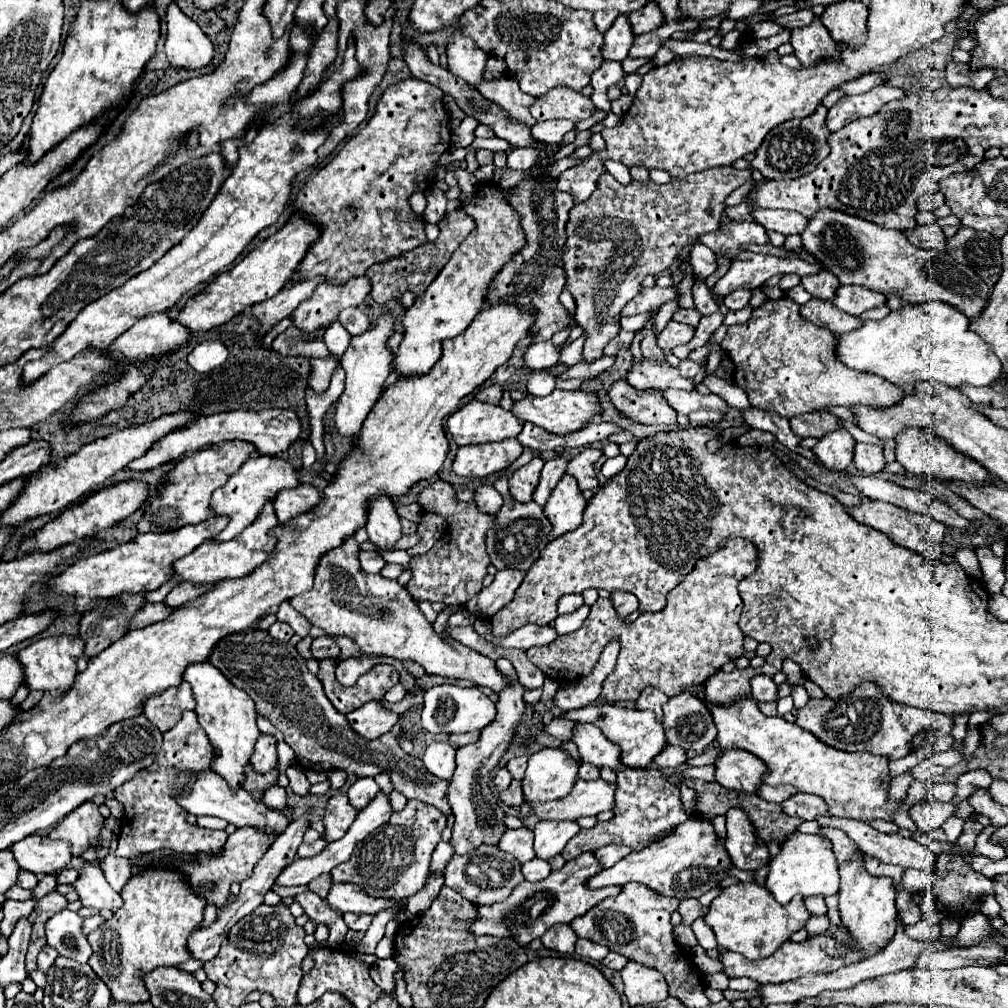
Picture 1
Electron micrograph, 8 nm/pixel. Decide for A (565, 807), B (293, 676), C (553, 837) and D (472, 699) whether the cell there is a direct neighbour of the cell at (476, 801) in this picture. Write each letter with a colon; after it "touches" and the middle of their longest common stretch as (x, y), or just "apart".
A: apart
B: touches (448, 799)
C: apart
D: touches (493, 718)

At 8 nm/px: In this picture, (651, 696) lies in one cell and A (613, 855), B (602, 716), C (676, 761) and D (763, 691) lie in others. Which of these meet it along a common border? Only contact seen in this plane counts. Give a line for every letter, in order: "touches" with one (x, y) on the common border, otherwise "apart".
A: apart
B: touches (650, 710)
C: apart
D: apart

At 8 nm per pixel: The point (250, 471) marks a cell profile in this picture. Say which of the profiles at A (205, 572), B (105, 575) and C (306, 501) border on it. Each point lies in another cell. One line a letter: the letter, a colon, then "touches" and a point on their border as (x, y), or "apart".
A: touches (246, 527)
B: touches (225, 526)
C: touches (286, 490)

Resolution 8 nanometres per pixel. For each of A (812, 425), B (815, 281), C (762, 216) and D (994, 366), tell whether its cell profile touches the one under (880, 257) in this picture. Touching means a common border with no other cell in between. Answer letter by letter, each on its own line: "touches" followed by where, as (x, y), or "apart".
A: apart
B: touches (833, 275)
C: touches (806, 227)
D: touches (941, 301)

